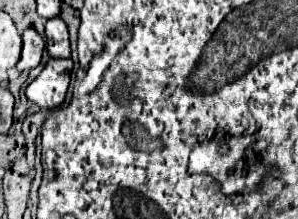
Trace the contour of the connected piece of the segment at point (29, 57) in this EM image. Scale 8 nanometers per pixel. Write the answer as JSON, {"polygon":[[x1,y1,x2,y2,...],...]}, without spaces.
{"polygon":[[30,28,30,30,24,30,22,32,22,40,24,40,24,48,22,48,22,58,18,60,16,68,22,72,22,70,32,70,40,64,40,58,42,58,42,50,44,50,44,40,42,36]]}

